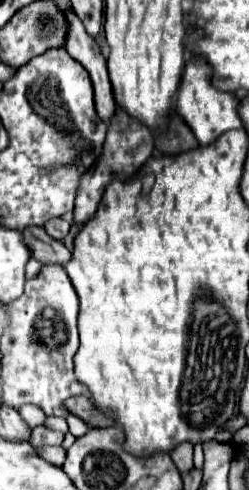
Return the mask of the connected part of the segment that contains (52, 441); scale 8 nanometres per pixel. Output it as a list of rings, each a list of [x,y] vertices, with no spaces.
[[[39,425],[39,427],[35,427],[31,441],[33,441],[35,447],[41,447],[41,445],[61,445],[63,433],[61,431],[53,431],[53,429],[45,427],[45,425]]]

